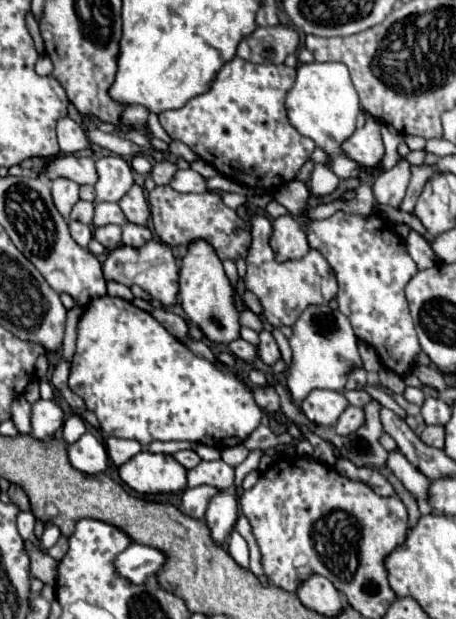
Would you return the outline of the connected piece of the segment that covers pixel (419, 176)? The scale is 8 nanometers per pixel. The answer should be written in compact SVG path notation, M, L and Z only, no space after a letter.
M411 165L411 181L409 181L409 187L407 187L405 201L403 201L403 205L401 205L403 211L409 211L409 213L413 211L415 201L417 201L417 197L421 195L425 183L427 183L429 177L435 175L435 173L439 173L439 171L437 171L433 165Z

